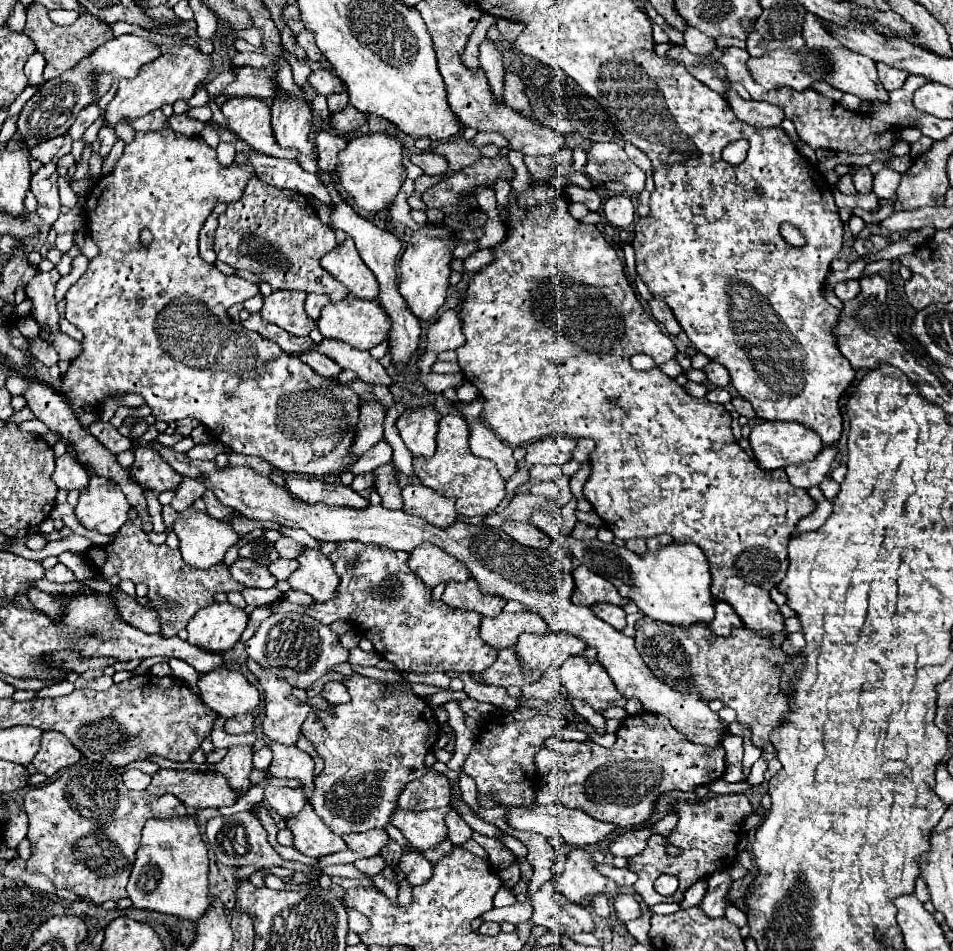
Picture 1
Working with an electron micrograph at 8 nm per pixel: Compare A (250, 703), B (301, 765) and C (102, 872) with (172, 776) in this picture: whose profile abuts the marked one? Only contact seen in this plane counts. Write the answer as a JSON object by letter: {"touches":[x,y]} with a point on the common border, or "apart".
{"A":"apart","B":"apart","C":{"touches":[166,794]}}

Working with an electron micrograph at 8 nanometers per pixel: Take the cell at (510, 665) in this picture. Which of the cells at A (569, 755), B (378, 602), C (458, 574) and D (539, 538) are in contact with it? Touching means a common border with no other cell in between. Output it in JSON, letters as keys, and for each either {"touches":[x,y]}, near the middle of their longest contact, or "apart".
{"A":"apart","B":{"touches":[492,662]},"C":"apart","D":"apart"}

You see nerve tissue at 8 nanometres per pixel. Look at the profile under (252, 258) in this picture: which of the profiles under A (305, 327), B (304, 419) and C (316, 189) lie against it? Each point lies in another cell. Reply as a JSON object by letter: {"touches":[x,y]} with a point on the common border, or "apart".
{"A":{"touches":[290,289]},"B":{"touches":[243,191]},"C":{"touches":[285,188]}}

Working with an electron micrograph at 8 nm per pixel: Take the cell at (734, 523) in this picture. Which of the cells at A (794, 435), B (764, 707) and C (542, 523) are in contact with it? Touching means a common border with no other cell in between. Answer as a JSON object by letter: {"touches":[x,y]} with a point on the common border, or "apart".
{"A":{"touches":[766,470]},"B":{"touches":[756,633]},"C":{"touches":[705,558]}}

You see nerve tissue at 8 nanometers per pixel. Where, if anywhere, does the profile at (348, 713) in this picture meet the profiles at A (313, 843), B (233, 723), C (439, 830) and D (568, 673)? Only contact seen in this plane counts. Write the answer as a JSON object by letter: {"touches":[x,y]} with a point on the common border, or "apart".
{"A":{"touches":[322,820]},"B":"apart","C":{"touches":[393,813]},"D":"apart"}

